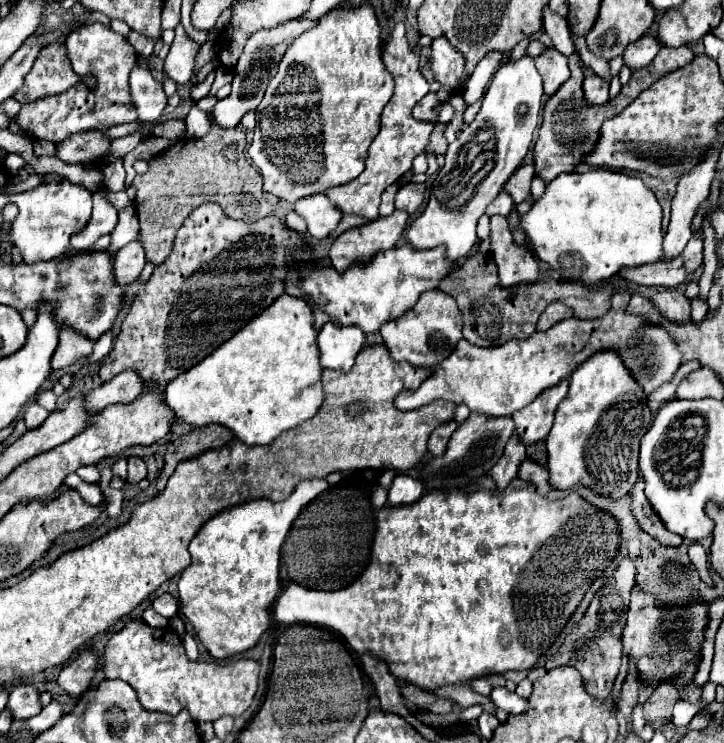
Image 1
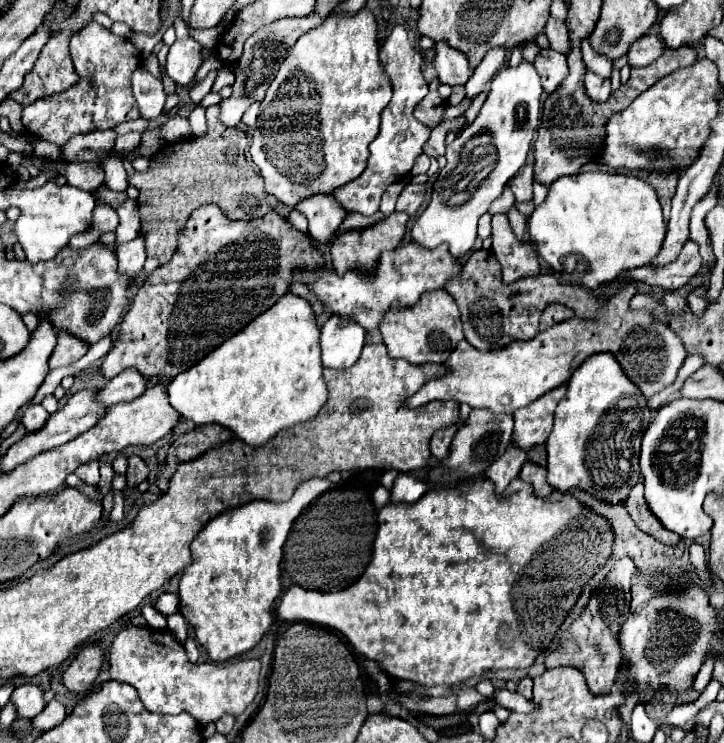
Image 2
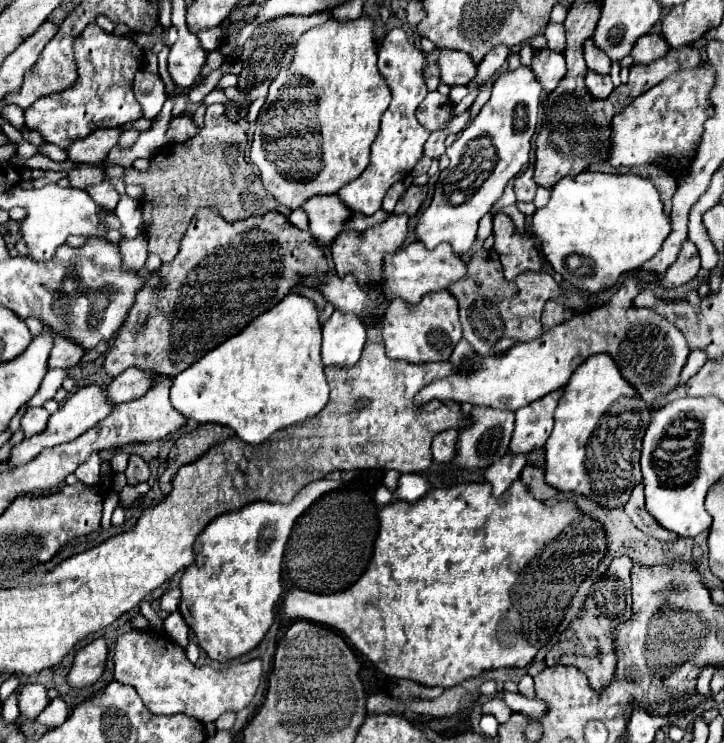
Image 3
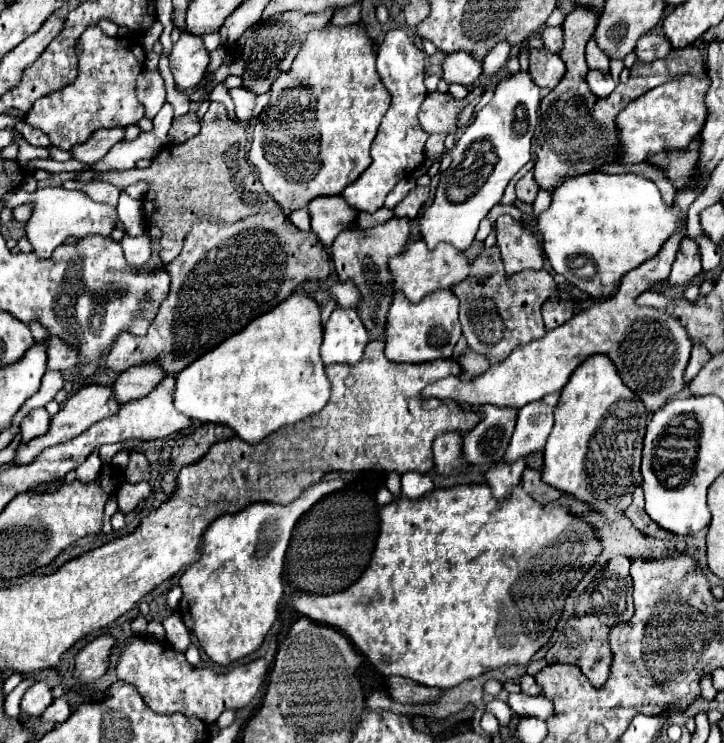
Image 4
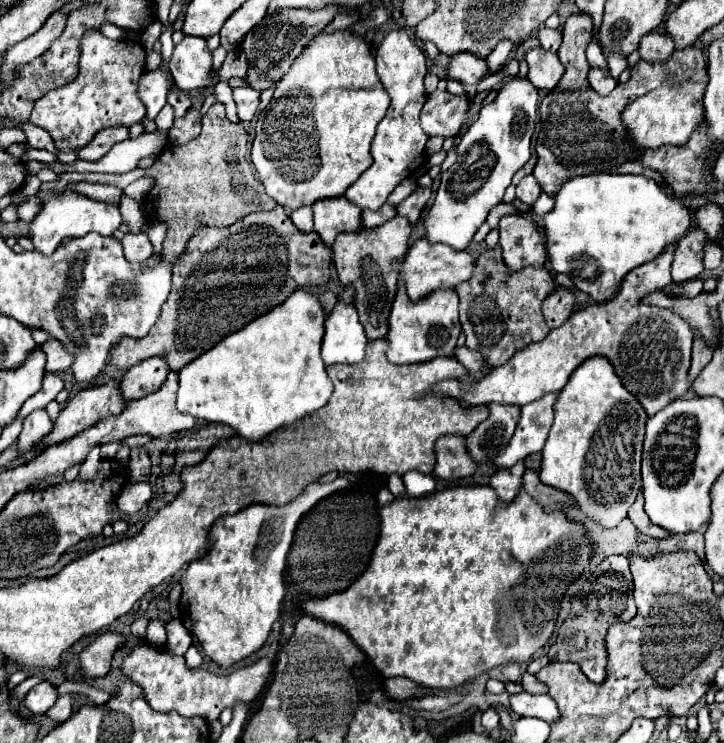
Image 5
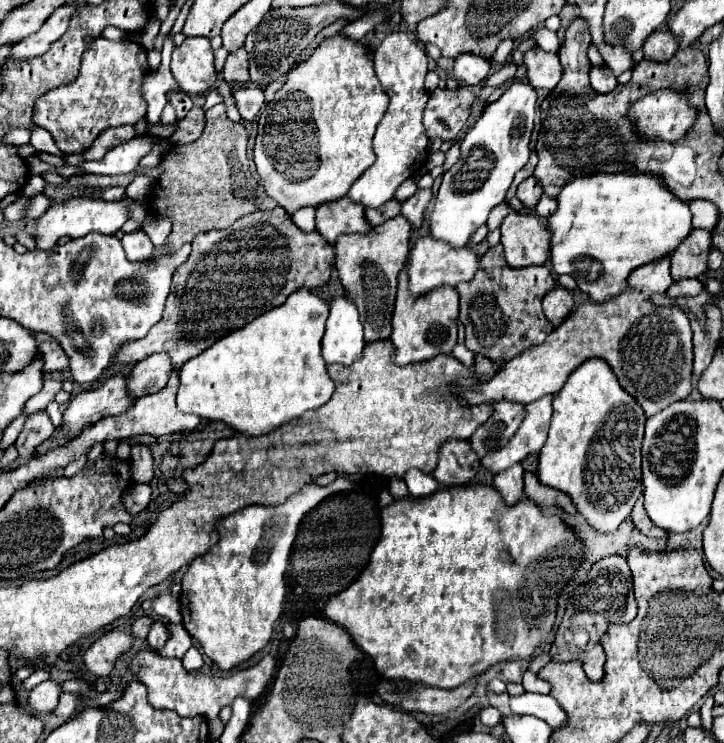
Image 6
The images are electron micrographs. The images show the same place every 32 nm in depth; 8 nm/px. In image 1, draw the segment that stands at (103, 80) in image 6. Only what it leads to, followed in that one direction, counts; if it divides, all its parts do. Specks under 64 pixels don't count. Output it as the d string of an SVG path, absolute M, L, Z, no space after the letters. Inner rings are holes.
M94 22L68 34L66 48L72 68L80 76L80 82L68 88L68 92L24 104L18 114L18 124L24 136L28 136L30 140L40 138L60 144L76 132L108 130L112 126L136 120L138 114L128 88L130 70L138 60L138 54L132 44L104 24Z

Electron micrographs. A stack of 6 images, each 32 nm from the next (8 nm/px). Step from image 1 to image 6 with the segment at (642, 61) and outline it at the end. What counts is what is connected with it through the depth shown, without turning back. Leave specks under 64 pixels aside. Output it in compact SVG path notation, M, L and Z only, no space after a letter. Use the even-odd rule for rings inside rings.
M658 30L644 42L642 48L644 48L646 60L664 62L664 60L670 60L678 50L678 40L670 30Z

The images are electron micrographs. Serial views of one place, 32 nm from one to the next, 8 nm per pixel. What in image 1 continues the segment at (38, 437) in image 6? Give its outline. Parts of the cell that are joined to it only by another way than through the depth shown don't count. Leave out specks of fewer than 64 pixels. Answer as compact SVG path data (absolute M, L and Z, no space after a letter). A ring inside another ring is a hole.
M36 402L30 404L28 410L24 412L24 422L26 422L26 426L28 426L30 430L38 428L46 418L48 418L48 412L46 412L40 404L36 404Z

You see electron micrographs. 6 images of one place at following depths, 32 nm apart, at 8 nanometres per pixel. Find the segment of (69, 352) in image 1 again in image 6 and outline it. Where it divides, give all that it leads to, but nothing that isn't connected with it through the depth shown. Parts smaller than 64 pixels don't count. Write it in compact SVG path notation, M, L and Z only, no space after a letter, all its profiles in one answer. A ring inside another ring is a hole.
M56 340L38 342L36 346L38 346L38 354L42 356L42 362L44 362L44 372L60 372L60 370L68 368L68 356Z

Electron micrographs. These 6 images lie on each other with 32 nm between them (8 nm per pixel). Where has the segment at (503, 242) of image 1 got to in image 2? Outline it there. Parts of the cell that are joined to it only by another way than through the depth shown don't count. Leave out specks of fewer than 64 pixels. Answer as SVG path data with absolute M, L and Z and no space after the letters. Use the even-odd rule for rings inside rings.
M506 214L492 216L492 250L502 266L504 282L516 282L524 276L540 272L538 252L530 242L518 240L510 228Z

